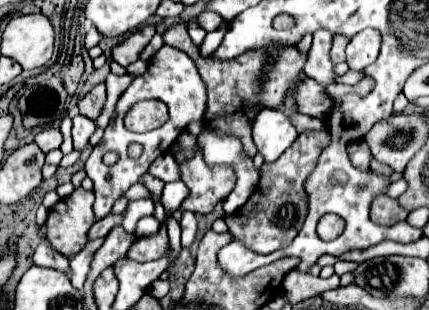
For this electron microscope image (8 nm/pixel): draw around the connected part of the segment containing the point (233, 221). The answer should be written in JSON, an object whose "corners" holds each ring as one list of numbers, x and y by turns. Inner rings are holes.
{"corners":[[328,131,300,133,298,139,292,143,292,147,288,147,278,161,262,165,256,197,226,219,226,225,234,239,244,241,248,249,262,255,292,243,306,217,306,197,304,197,306,193,302,183,306,181,308,173,316,167,316,161,324,151,324,147,328,147,328,141,330,141]]}

